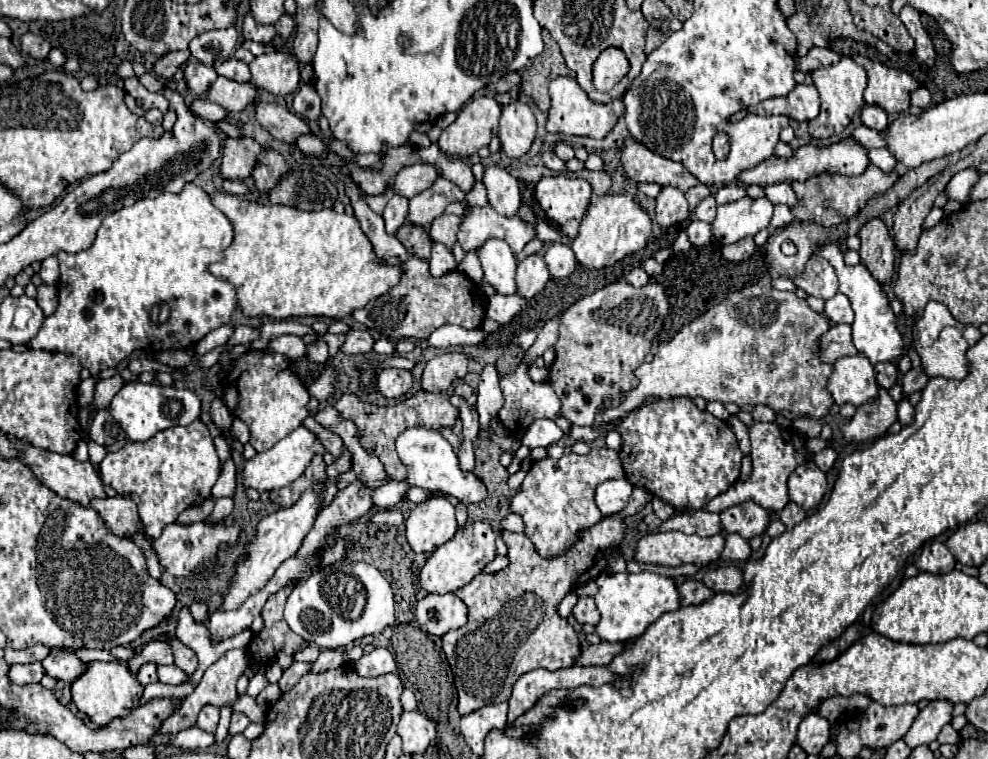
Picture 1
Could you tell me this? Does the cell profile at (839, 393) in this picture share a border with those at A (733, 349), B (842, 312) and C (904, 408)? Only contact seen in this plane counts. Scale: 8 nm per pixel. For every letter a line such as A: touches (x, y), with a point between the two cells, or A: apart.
A: touches (826, 385)
B: apart
C: apart

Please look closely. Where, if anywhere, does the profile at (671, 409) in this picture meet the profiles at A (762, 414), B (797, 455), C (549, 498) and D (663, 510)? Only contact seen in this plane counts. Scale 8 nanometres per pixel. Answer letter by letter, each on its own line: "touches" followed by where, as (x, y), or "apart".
A: apart
B: touches (720, 494)
C: touches (621, 464)
D: touches (665, 502)

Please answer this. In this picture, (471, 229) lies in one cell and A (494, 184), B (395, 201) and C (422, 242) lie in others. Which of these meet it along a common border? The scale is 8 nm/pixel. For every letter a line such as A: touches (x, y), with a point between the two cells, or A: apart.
A: touches (501, 213)
B: apart
C: apart

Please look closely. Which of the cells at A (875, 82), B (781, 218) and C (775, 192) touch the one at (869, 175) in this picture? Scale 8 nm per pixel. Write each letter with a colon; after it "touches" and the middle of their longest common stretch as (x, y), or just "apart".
A: apart
B: touches (793, 213)
C: touches (794, 193)

